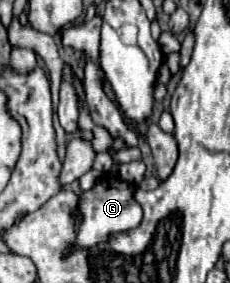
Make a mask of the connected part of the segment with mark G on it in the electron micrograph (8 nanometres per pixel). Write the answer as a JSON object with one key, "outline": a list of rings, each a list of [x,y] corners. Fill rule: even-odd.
{"outline":[[[105,177],[93,189],[81,193],[79,211],[83,215],[83,223],[81,223],[81,229],[79,229],[79,235],[77,235],[77,243],[81,247],[93,247],[99,241],[105,241],[109,237],[109,233],[129,231],[129,229],[135,229],[141,223],[143,211],[133,201],[133,189],[135,189],[133,185],[129,185],[121,179]]]}

